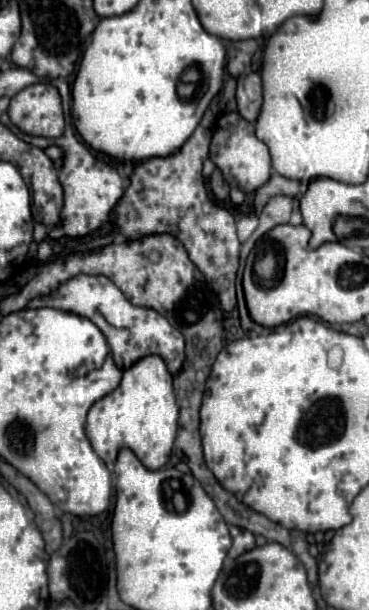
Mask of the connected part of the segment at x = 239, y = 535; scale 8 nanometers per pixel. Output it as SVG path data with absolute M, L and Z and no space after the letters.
M230 527L230 535L232 535L232 549L228 553L230 559L236 559L238 555L242 555L244 551L250 551L254 549L254 535L246 529L240 529L240 527Z

